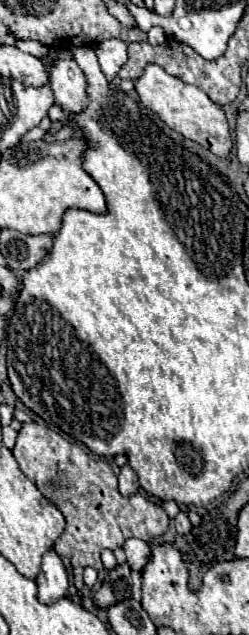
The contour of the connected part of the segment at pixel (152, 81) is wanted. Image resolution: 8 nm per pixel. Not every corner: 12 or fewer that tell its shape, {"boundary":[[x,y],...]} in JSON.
{"boundary":[[160,65],[136,79],[140,101],[218,157],[232,149],[226,113]]}

